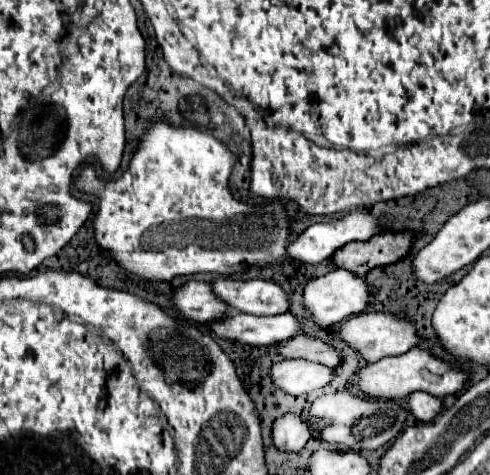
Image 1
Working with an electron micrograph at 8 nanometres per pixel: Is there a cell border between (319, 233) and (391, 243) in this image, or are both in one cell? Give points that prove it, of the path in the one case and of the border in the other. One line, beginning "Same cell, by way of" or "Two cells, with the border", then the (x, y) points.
Two cells, with the border (329, 260), (338, 248), (342, 248), (342, 246), (350, 242), (370, 240), (372, 236), (381, 233), (382, 230)

